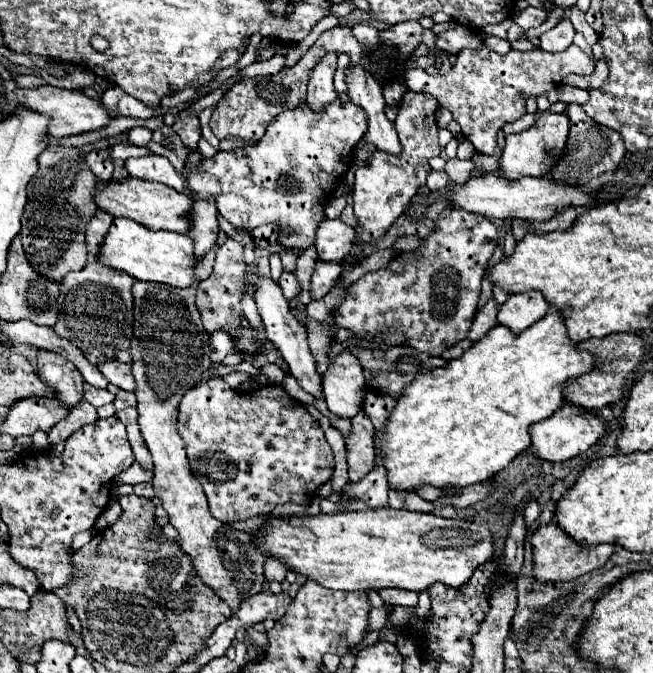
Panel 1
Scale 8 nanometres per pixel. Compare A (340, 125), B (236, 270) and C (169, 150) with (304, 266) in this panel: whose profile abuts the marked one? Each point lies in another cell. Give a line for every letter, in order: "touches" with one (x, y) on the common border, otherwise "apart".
A: touches (305, 248)
B: apart
C: apart

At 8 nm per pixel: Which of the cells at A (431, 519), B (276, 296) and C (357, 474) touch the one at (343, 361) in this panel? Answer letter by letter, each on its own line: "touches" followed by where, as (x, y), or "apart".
A: apart
B: touches (322, 388)
C: touches (356, 413)

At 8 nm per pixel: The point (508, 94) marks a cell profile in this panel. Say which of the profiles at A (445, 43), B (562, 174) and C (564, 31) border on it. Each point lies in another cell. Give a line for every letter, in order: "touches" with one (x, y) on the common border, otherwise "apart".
A: touches (470, 48)
B: apart
C: touches (552, 51)

